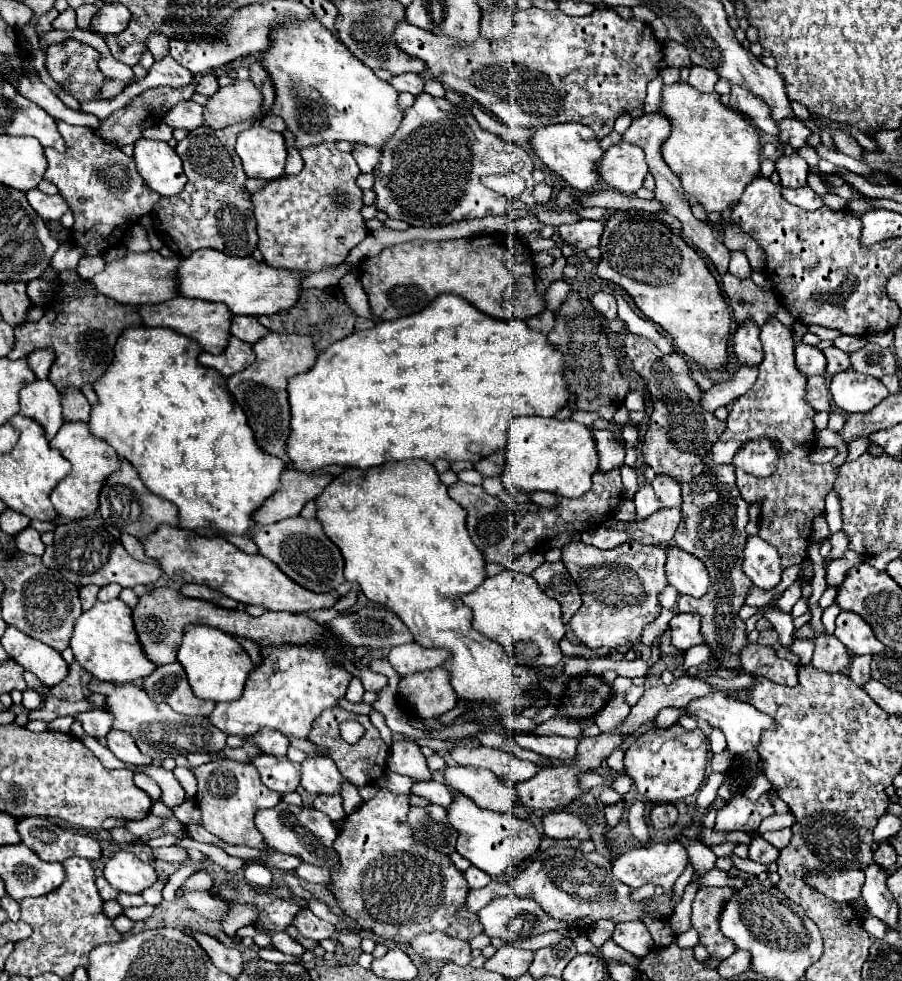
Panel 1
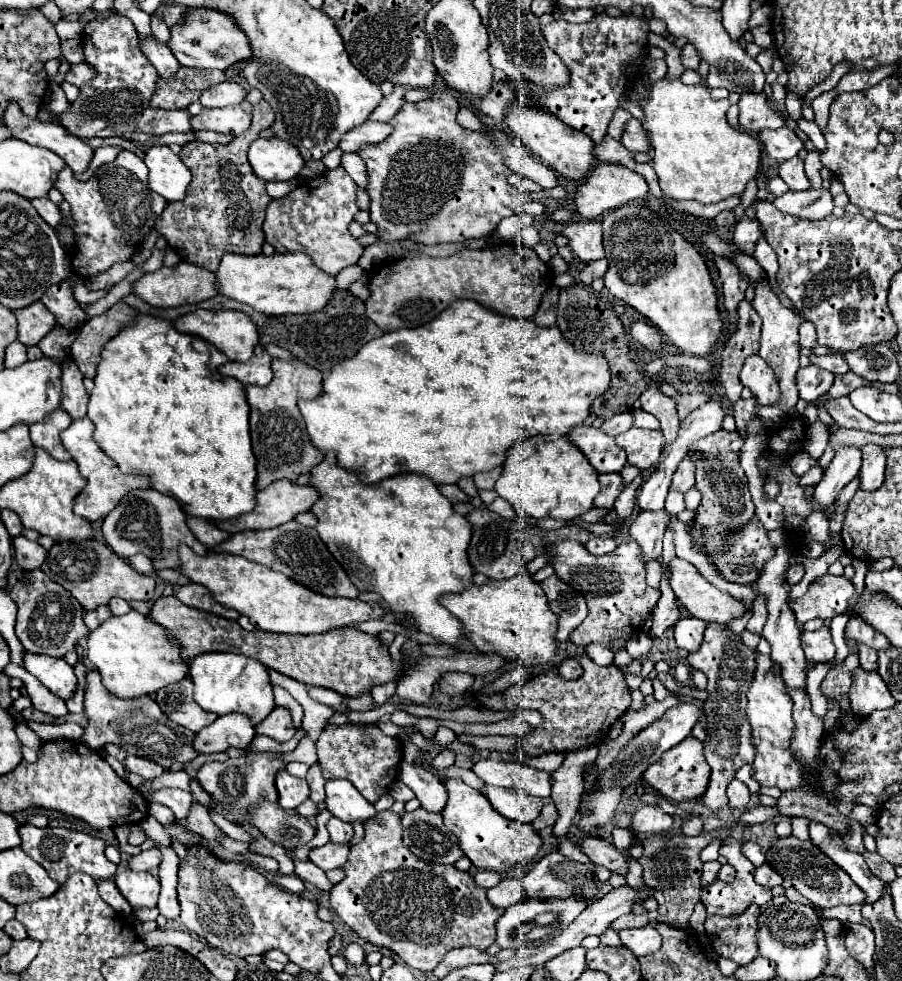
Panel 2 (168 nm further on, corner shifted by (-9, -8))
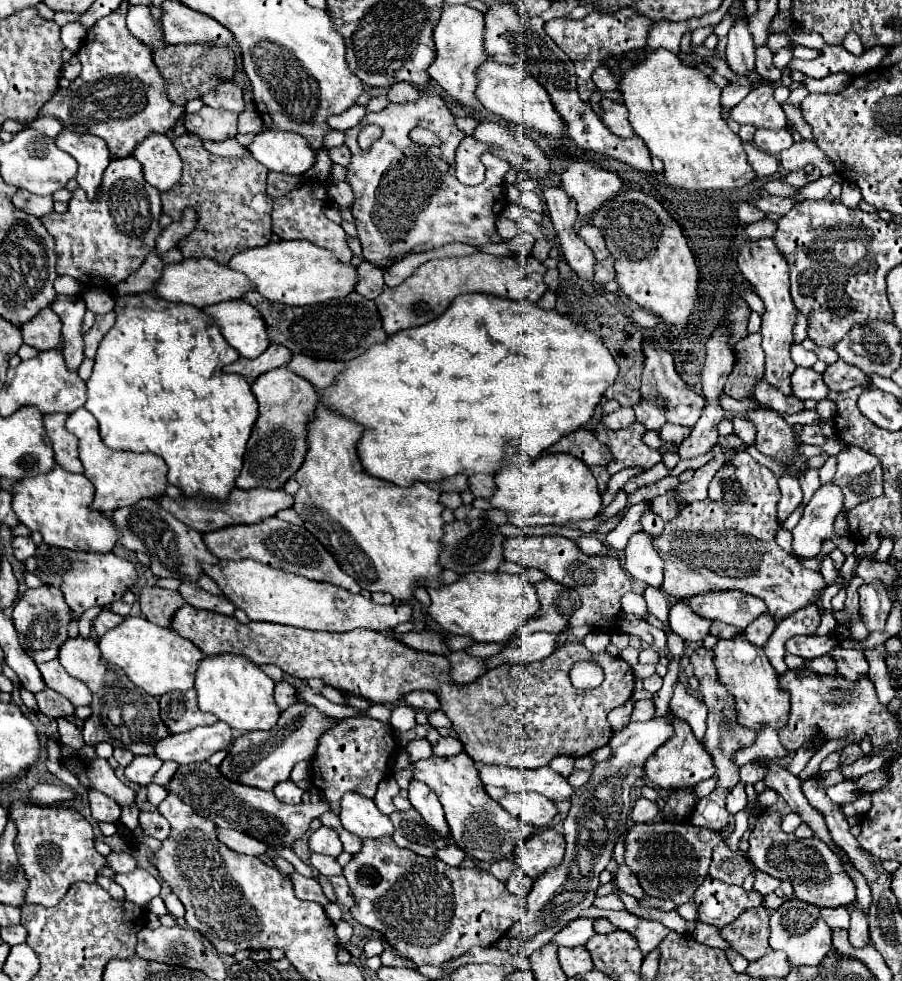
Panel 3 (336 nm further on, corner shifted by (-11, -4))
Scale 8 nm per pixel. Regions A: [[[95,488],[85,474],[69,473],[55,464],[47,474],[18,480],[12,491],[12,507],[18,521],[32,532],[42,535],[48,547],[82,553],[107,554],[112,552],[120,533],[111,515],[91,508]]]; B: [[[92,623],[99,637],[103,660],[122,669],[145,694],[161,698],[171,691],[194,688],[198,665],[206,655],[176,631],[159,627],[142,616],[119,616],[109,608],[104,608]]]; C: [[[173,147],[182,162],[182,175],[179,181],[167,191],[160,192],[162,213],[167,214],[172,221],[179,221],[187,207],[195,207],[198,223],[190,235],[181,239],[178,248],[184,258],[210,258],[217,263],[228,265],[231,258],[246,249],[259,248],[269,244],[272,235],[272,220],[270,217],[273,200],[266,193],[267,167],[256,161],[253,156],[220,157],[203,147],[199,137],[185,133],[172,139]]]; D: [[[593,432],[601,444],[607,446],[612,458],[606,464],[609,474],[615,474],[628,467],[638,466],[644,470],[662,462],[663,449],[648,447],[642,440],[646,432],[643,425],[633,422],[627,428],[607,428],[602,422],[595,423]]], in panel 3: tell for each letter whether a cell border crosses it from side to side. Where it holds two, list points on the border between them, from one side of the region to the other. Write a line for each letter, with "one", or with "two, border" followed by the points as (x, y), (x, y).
A: one
B: two, border (126, 616), (121, 623), (110, 628), (99, 638)
C: one
D: one

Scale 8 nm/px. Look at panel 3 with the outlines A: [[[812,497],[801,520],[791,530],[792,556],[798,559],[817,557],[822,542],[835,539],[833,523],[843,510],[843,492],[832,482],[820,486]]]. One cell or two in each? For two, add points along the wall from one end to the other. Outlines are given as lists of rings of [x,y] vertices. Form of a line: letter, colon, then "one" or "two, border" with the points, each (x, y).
A: one

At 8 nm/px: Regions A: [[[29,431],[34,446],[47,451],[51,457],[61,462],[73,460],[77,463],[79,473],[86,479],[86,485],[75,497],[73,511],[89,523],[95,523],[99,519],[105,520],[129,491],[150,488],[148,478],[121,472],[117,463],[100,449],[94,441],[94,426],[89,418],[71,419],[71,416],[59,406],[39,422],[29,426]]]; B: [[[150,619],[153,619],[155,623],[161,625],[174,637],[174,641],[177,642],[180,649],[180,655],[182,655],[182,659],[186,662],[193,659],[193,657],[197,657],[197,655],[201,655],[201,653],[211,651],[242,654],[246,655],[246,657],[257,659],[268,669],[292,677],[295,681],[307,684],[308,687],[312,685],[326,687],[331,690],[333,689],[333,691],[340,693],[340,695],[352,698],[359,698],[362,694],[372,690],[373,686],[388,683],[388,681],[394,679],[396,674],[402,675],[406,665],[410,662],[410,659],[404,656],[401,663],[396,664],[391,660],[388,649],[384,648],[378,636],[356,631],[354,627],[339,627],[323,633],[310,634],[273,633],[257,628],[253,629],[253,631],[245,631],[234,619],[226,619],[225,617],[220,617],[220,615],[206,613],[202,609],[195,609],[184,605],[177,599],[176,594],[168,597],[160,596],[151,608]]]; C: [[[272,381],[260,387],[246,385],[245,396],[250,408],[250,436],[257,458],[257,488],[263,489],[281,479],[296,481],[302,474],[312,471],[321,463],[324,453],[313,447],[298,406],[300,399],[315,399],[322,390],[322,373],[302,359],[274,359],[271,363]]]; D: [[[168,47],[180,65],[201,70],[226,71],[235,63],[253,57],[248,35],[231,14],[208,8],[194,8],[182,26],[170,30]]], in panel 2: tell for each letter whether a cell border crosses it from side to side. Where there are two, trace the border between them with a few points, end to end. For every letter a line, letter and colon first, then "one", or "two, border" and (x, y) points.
A: two, border (73, 419), (59, 435), (61, 445), (71, 459)
B: one
C: one
D: one

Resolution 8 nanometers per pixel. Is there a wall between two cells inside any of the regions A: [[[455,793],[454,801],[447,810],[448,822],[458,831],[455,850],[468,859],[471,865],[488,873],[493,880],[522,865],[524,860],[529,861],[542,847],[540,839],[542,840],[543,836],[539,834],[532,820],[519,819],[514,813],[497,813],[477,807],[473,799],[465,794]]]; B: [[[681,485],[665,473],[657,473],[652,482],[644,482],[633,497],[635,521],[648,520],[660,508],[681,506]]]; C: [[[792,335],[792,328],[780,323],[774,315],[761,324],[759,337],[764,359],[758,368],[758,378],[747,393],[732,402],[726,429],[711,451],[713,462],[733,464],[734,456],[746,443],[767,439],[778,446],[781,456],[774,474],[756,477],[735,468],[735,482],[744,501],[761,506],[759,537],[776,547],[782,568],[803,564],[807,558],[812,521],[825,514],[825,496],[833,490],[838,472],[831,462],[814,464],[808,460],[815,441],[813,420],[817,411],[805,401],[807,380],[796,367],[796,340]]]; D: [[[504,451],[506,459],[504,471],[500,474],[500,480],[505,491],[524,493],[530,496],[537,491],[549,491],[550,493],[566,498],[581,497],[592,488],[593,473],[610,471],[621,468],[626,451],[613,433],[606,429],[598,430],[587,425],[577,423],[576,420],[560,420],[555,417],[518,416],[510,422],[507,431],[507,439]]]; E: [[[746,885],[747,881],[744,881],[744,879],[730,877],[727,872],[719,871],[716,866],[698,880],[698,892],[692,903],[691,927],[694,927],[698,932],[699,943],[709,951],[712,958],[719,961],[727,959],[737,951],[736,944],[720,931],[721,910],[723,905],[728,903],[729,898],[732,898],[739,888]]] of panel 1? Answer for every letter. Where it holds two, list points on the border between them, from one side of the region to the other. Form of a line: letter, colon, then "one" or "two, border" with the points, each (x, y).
A: one
B: two, border (651, 483), (651, 487), (659, 499), (661, 507)
C: one
D: two, border (591, 428), (595, 449), (599, 469)
E: two, border (699, 888), (724, 885), (733, 885), (738, 888)

